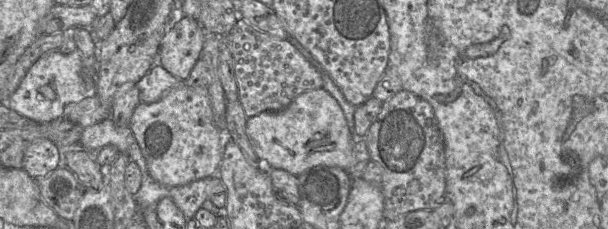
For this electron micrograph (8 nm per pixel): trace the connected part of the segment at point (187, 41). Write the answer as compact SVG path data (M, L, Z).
M183 16L162 37L156 64L185 81L201 55L204 39L205 30L198 20Z

